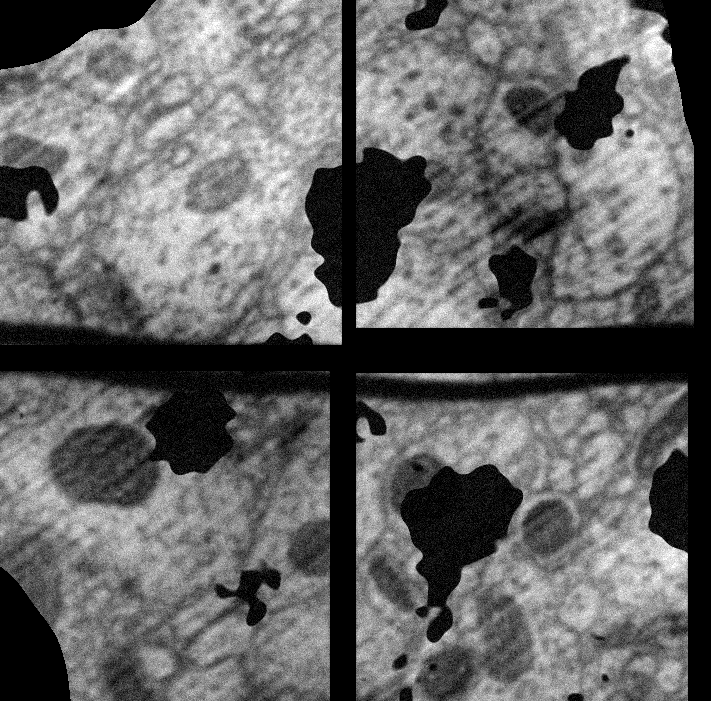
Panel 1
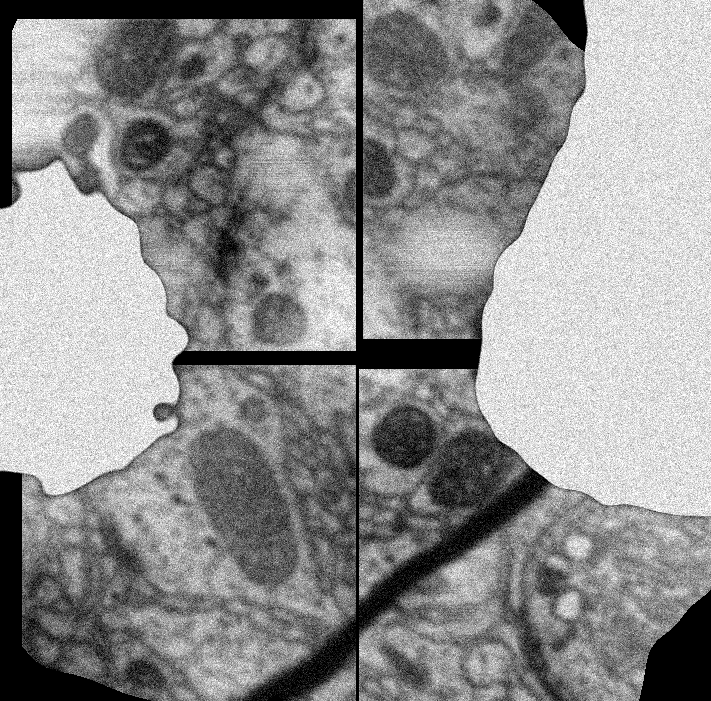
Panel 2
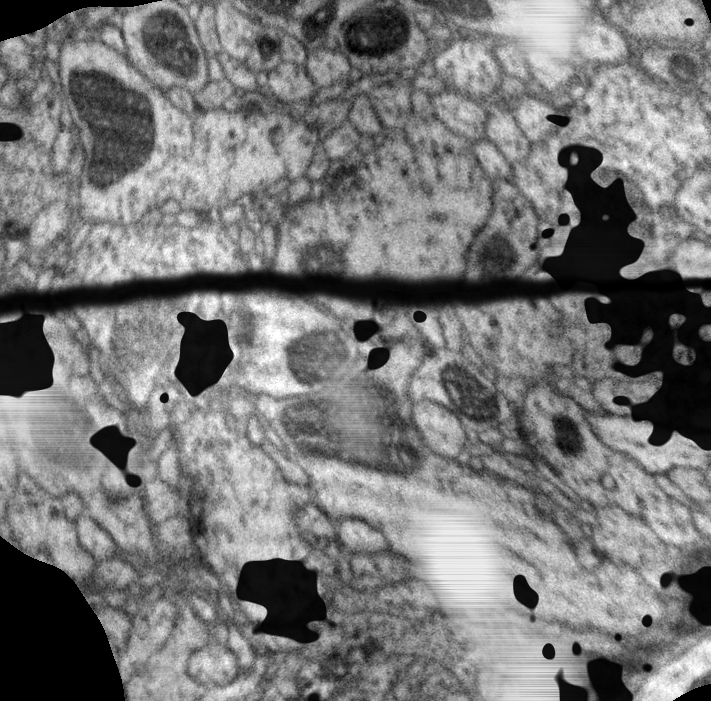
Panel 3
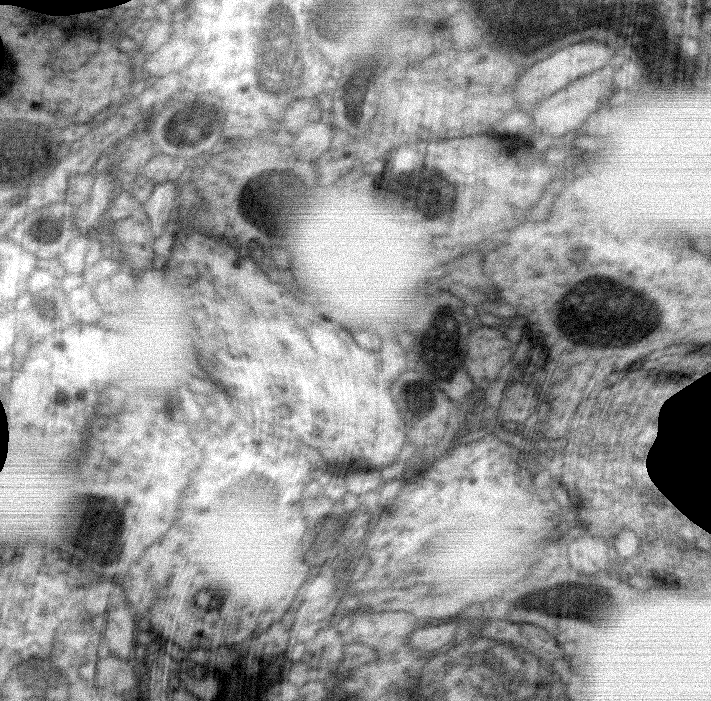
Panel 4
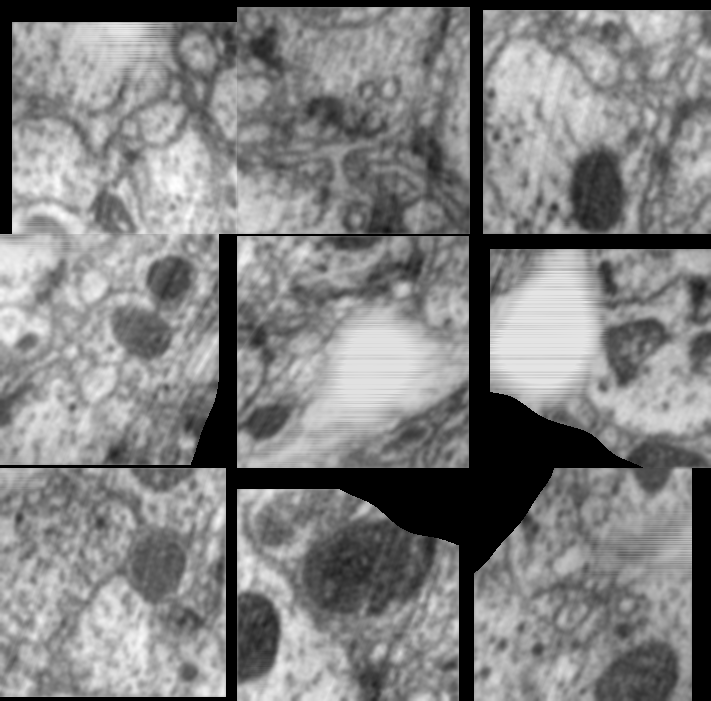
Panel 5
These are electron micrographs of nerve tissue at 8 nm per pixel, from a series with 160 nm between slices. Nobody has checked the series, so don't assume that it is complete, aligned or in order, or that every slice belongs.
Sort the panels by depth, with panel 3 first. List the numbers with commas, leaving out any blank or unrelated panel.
3, 2, 4, 1, 5

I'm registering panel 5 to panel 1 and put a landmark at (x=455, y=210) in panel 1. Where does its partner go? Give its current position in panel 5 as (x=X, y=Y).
(x=207, y=688)

